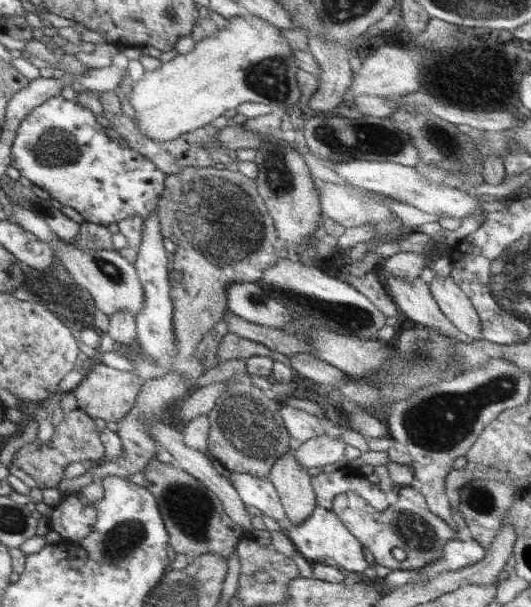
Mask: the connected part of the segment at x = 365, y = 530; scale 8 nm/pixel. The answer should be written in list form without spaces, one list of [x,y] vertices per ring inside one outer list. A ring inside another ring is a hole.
[[[416,486],[398,488],[398,500],[390,504],[384,512],[374,510],[370,504],[366,504],[364,498],[356,496],[354,492],[342,492],[332,498],[332,512],[336,518],[344,524],[344,528],[374,556],[374,562],[378,566],[386,566],[396,572],[412,572],[422,570],[430,564],[436,564],[436,560],[442,558],[442,550],[448,542],[456,540],[456,528],[452,528],[444,518],[428,512],[424,496],[416,490]],[[402,548],[406,558],[402,562],[392,560],[390,550]]]

